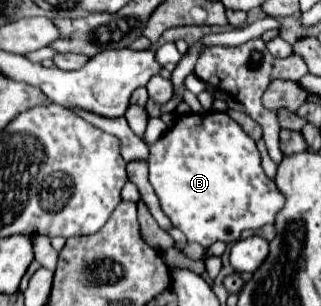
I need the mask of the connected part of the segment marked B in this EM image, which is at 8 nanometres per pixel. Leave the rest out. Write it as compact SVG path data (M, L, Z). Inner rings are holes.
M191 112L181 116L177 124L165 132L165 136L149 146L147 162L149 182L161 200L163 212L189 242L199 242L203 248L213 242L233 244L239 240L243 230L257 230L265 224L273 224L275 214L285 204L285 198L277 190L275 182L263 174L261 156L255 142L225 112L207 112L205 116Z

